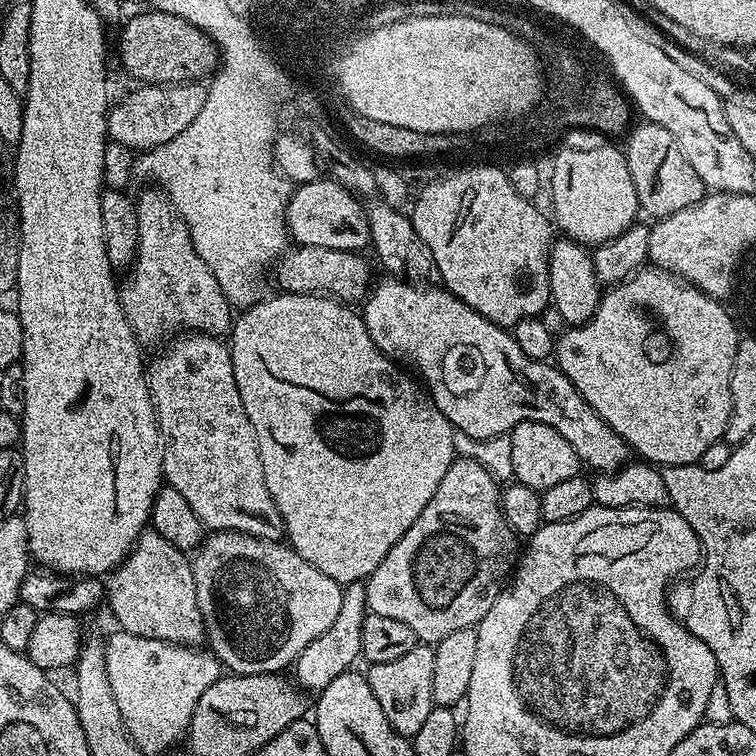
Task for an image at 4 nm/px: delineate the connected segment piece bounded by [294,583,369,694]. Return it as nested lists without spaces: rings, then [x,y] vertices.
[[[363,583],[350,584],[344,588],[342,594],[342,607],[338,610],[338,618],[334,618],[334,626],[326,630],[326,634],[318,634],[302,654],[298,654],[294,665],[294,680],[305,693],[319,694],[338,674],[349,671],[357,659],[361,659],[362,653],[362,622],[368,616],[368,589]]]

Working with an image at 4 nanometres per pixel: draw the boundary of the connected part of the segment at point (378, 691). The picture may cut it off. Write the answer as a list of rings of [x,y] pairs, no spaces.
[[[417,642],[414,650],[402,654],[402,658],[394,658],[394,662],[378,662],[368,664],[366,675],[370,682],[370,690],[374,698],[378,698],[378,706],[382,706],[382,714],[394,726],[398,734],[411,738],[418,734],[422,722],[434,706],[434,654],[435,647],[423,642]]]

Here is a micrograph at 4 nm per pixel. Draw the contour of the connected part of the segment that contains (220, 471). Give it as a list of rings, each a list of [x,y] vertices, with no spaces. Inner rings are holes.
[[[184,334],[169,344],[172,345],[168,353],[164,357],[154,357],[146,368],[148,393],[152,395],[152,407],[156,409],[160,435],[166,441],[163,450],[167,487],[178,490],[178,494],[190,502],[190,510],[198,514],[205,529],[241,532],[263,540],[283,541],[282,514],[278,514],[278,506],[274,506],[270,490],[266,490],[254,426],[250,418],[246,418],[246,406],[242,406],[238,382],[234,382],[229,345],[211,334]]]

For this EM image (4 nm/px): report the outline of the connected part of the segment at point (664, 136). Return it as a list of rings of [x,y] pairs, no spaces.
[[[640,122],[636,129],[633,127],[627,133],[628,148],[626,155],[628,158],[628,169],[630,178],[634,178],[634,190],[638,194],[640,211],[646,217],[659,218],[678,214],[678,210],[686,210],[694,206],[703,196],[706,189],[702,178],[694,174],[694,166],[682,154],[674,134],[657,124]]]

